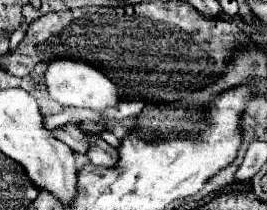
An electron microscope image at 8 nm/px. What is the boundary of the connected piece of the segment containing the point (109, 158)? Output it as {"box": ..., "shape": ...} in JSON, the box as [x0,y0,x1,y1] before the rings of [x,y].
{"box":[87,134,115,166],"shape":[[[89,134],[87,136],[87,158],[95,164],[95,166],[115,166],[115,148],[109,146],[107,142],[103,142],[97,134]]]}

